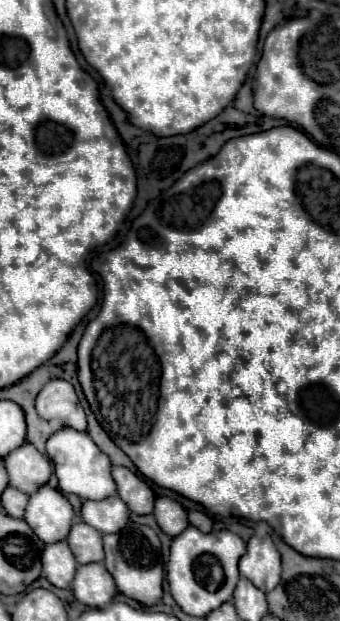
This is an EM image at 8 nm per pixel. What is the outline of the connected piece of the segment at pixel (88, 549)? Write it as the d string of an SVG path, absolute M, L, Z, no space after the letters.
M76 522L72 526L66 542L70 544L70 550L76 556L78 564L90 564L90 562L104 560L102 534L98 534L98 530L94 530L92 526L84 522Z

